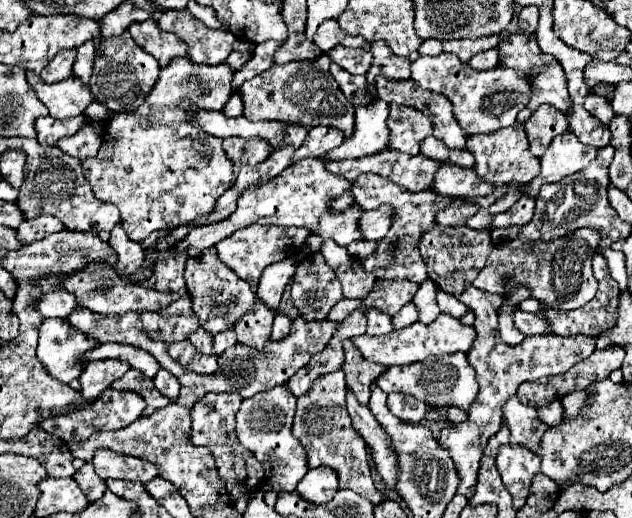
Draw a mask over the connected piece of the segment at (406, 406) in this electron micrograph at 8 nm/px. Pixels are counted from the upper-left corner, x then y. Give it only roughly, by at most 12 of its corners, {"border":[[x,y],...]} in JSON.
{"border":[[388,395],[388,407],[406,423],[420,423],[424,403],[410,395]]}

